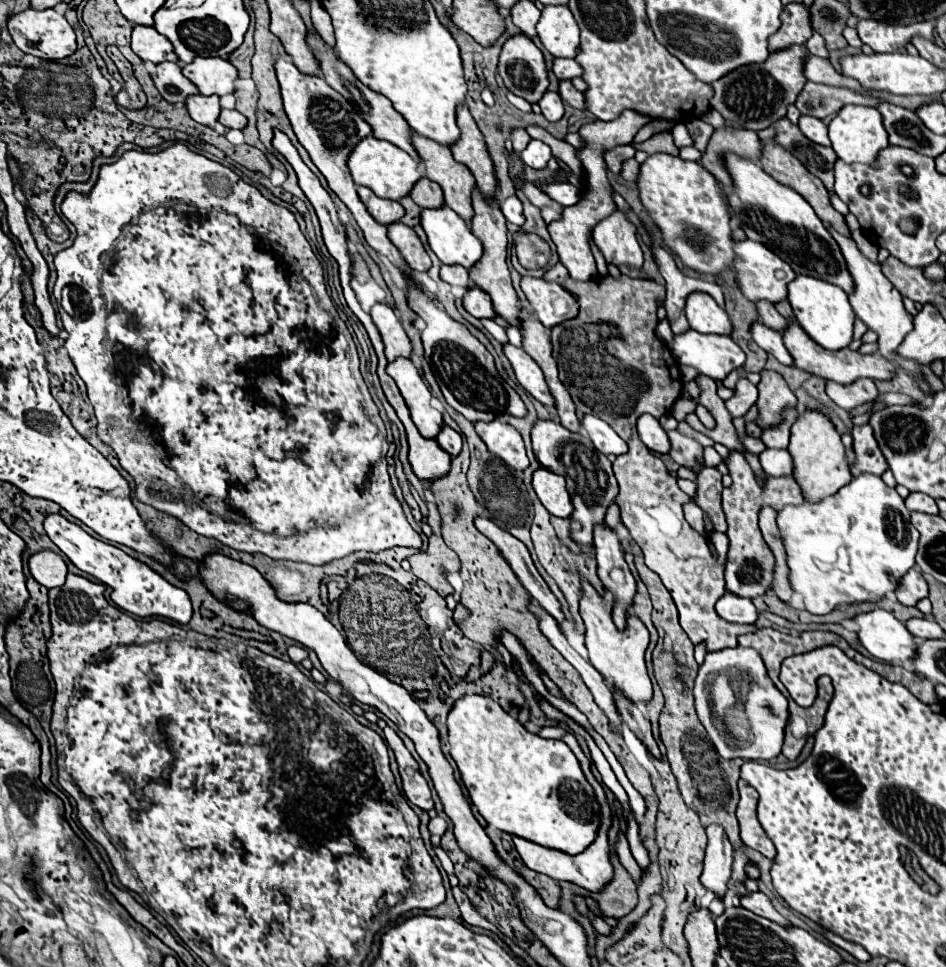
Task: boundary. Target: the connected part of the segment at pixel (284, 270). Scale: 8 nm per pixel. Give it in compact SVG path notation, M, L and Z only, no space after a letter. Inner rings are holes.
M176 142L166 150L160 150L154 154L142 152L142 150L128 150L114 164L104 164L100 168L98 182L90 190L90 194L82 194L74 190L66 194L62 202L62 214L76 226L74 244L58 252L54 258L54 264L58 270L58 280L54 284L54 298L58 304L58 314L62 318L64 330L68 332L64 348L70 354L80 378L88 388L88 398L94 406L94 414L98 420L98 438L116 452L120 466L134 478L136 482L134 494L140 502L150 504L156 510L166 512L170 516L176 516L178 520L182 520L182 524L186 524L196 534L214 538L240 552L260 552L276 560L282 558L282 560L294 560L294 562L306 562L306 564L326 564L326 562L344 558L356 550L380 552L394 546L420 548L422 544L420 534L410 526L404 514L402 502L394 496L394 490L390 484L388 464L386 464L388 442L386 442L386 432L382 432L384 420L380 418L378 408L360 374L360 359L353 337L334 308L333 300L326 289L321 263L312 252L298 222L294 220L294 214L288 208L264 198L256 186L246 184L238 174L234 174L230 168L222 166L220 162L190 150L182 142ZM276 242L282 244L284 248L278 246ZM138 302L142 302L142 306L146 308L134 308Z

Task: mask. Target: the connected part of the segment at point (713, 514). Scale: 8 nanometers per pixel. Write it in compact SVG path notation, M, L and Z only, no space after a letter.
M702 468L696 480L696 496L694 502L704 510L706 518L712 522L716 532L726 530L724 512L720 506L720 492L722 492L722 474L716 468Z

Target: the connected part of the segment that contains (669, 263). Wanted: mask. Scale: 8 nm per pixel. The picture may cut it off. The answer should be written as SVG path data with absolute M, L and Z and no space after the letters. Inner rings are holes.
M652 244L654 246L654 258L660 266L660 274L664 276L666 280L666 300L664 300L664 308L666 308L666 316L672 324L672 332L678 334L678 332L686 332L688 330L688 322L686 322L686 316L684 316L684 298L694 292L694 290L702 290L702 292L708 292L706 286L708 284L714 284L714 282L706 282L706 280L694 280L694 278L688 278L684 274L678 272L670 252L658 244Z

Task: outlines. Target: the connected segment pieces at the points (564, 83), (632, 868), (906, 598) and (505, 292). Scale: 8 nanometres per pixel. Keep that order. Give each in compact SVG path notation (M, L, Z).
M560 80L558 92L560 92L562 100L564 100L564 102L568 102L570 106L580 108L580 110L584 110L584 108L586 108L586 106L584 106L584 96L582 96L582 92L578 92L578 90L572 86L572 82L570 82L570 80Z
M618 832L618 842L616 842L614 850L616 850L616 854L618 854L618 858L620 858L622 866L630 872L630 876L634 878L634 882L638 882L638 880L640 880L642 870L640 870L638 862L634 860L634 856L632 856L632 852L630 852L630 848L628 848L628 840L626 840L624 832Z
M910 568L910 572L906 572L906 576L902 576L902 580L898 582L896 598L906 606L916 606L916 602L926 596L928 584L924 580L924 574L918 568Z
M474 190L472 194L472 204L474 204L474 218L472 218L472 234L482 242L484 246L484 254L482 260L478 260L478 264L474 264L474 268L470 268L470 278L472 282L482 288L484 292L490 294L494 310L500 318L504 318L510 326L520 328L520 320L518 320L518 312L520 312L520 304L518 304L518 296L516 290L512 288L512 280L510 280L510 270L506 264L508 252L506 252L506 218L500 212L498 204L486 204L486 200L482 198L480 190Z

